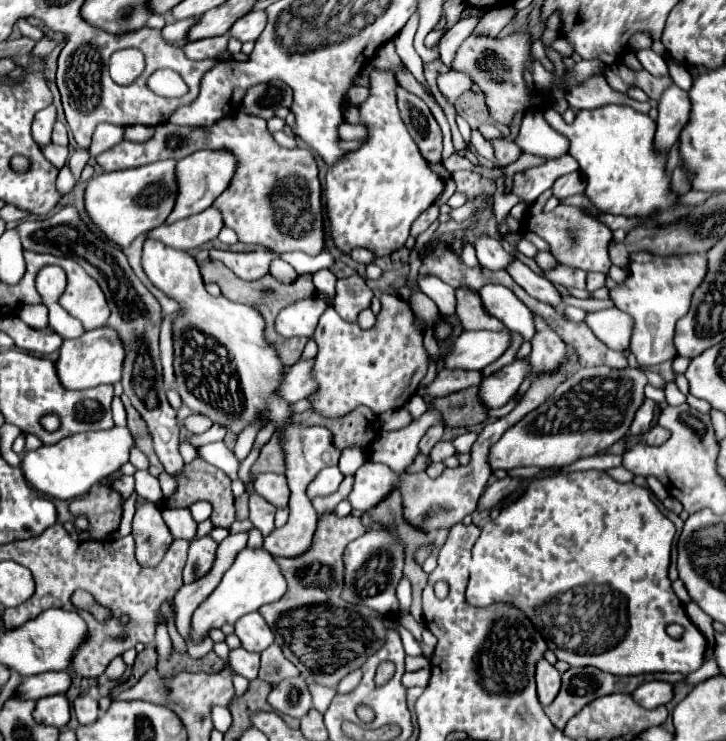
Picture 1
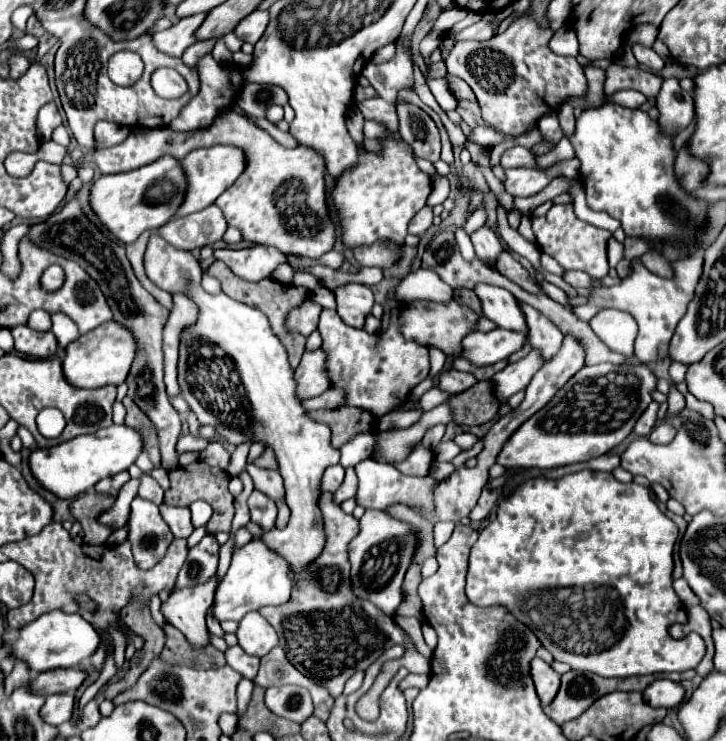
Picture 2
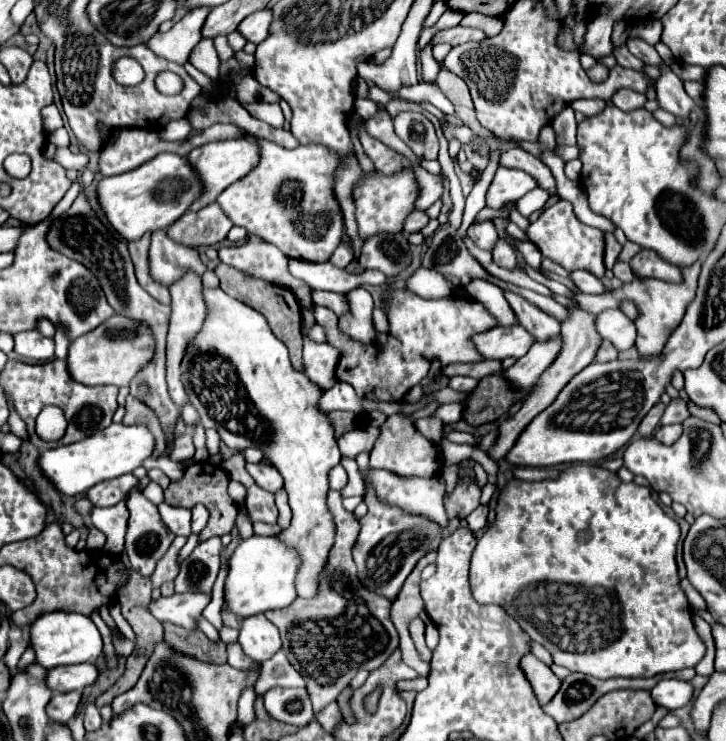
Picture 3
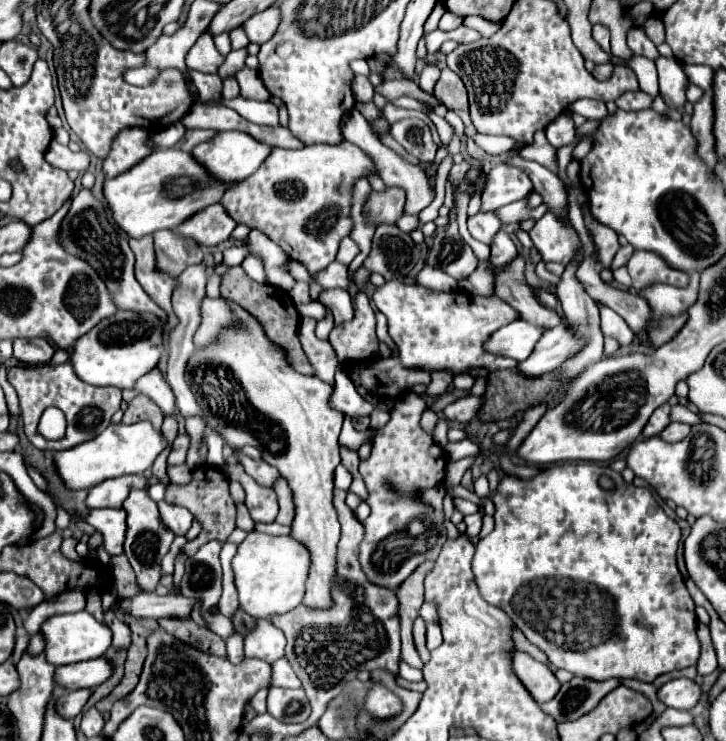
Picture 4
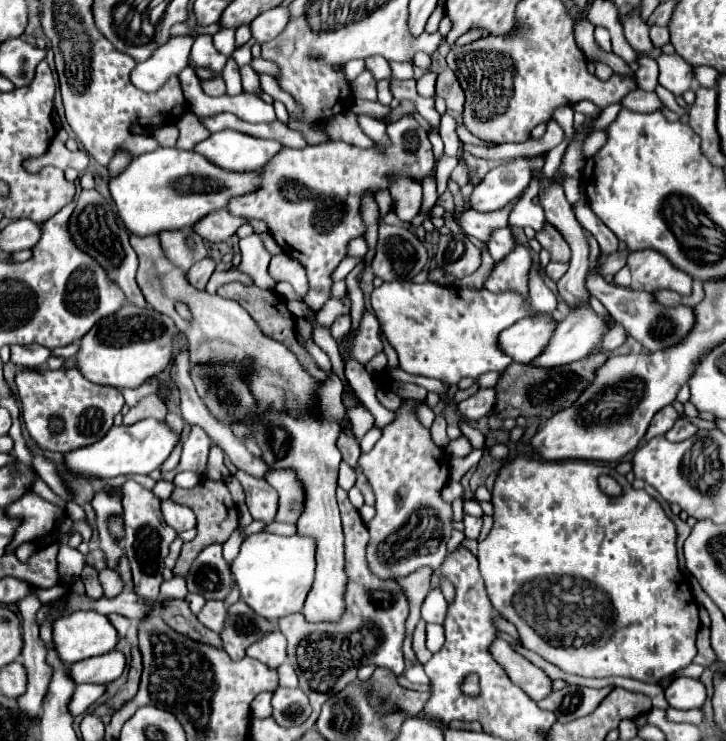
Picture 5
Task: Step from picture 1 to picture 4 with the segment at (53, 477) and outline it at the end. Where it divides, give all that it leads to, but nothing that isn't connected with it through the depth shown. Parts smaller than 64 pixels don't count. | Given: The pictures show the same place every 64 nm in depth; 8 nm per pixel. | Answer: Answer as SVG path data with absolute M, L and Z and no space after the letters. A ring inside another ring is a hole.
M138 422L132 426L126 424L110 424L104 434L82 442L70 450L54 452L52 460L56 466L58 476L62 478L68 490L88 490L96 484L118 478L124 474L142 474L146 468L152 466L154 458L166 448L166 438L162 432L156 432L150 422Z

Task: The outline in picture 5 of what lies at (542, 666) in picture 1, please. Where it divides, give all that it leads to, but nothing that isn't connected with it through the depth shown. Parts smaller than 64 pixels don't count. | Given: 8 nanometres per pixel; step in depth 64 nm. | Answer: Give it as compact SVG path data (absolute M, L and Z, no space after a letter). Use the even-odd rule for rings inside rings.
M496 640L490 650L492 656L504 666L510 680L520 686L532 700L540 702L552 694L552 680L548 674L518 654L506 640Z

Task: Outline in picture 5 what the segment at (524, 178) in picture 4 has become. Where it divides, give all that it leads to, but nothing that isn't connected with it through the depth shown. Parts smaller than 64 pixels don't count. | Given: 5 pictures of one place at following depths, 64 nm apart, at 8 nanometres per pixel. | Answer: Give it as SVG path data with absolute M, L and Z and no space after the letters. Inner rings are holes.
M518 158L510 164L502 164L492 168L482 182L474 186L470 208L492 212L504 208L508 202L522 196L522 192L530 184L530 168L540 168L540 160L524 160Z

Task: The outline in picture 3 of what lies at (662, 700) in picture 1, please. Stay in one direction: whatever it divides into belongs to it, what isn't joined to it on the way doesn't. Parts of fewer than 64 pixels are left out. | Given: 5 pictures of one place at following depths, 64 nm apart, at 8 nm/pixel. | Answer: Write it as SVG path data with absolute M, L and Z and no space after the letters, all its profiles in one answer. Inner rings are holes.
M660 680L650 694L656 706L676 710L692 700L692 686L682 680Z

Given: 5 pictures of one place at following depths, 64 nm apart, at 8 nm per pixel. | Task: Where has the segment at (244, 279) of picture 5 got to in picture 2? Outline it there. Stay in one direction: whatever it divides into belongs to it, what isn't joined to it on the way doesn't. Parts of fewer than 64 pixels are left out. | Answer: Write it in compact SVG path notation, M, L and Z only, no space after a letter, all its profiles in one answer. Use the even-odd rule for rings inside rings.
M156 232L150 236L150 242L144 254L144 266L146 266L148 278L158 288L170 294L188 294L188 298L196 302L198 306L196 324L188 326L180 336L180 358L178 358L180 394L188 402L190 410L198 416L202 424L212 424L216 432L220 434L220 438L226 438L232 444L244 442L244 438L252 438L254 442L264 442L274 448L276 460L280 464L280 474L286 486L286 504L292 514L284 530L270 530L262 536L262 540L266 542L270 550L286 558L292 568L300 570L300 566L306 566L308 562L312 562L324 546L322 514L316 504L318 484L324 470L332 464L338 464L340 460L340 452L332 448L330 444L330 428L306 418L306 410L300 406L300 400L294 394L296 384L292 382L292 368L288 366L286 350L280 344L280 340L272 334L268 326L268 318L260 310L248 304L240 304L228 298L223 292L218 296L208 294L200 286L202 268L198 260L192 256L192 252L170 246Z

